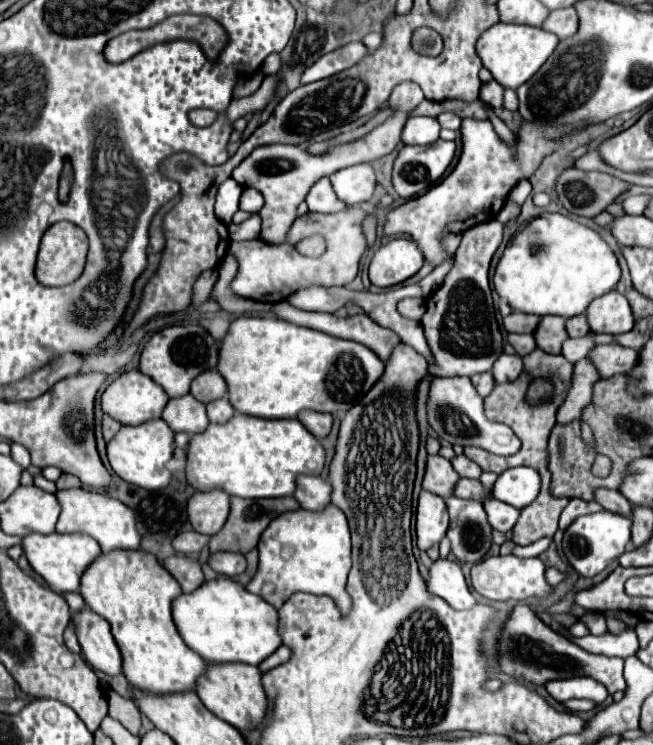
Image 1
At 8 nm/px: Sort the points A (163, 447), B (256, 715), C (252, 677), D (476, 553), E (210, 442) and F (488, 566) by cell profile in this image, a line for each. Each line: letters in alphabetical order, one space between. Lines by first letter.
A
B C
D
E
F

